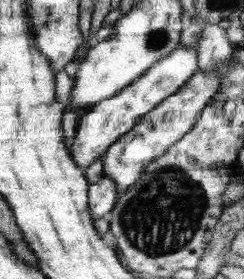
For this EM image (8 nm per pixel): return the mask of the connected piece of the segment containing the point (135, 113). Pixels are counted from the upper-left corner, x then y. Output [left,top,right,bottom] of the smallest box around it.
[70,46,199,167]

